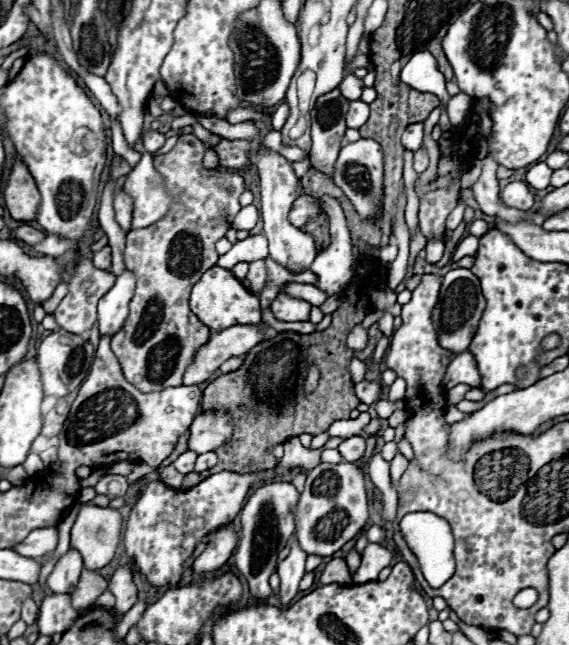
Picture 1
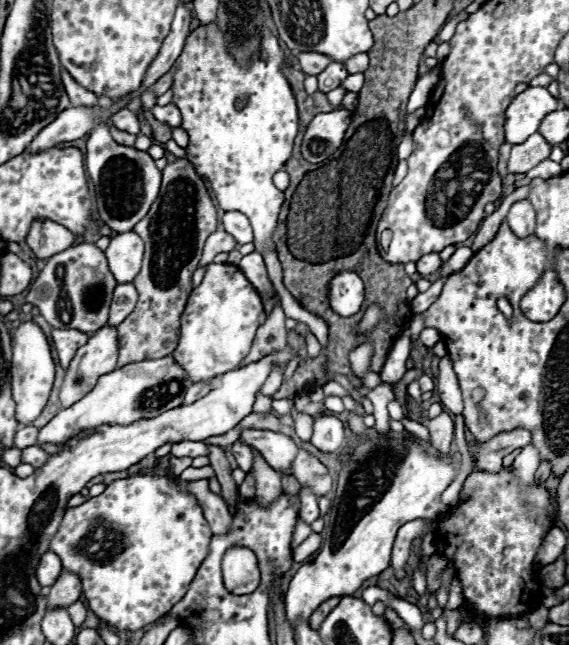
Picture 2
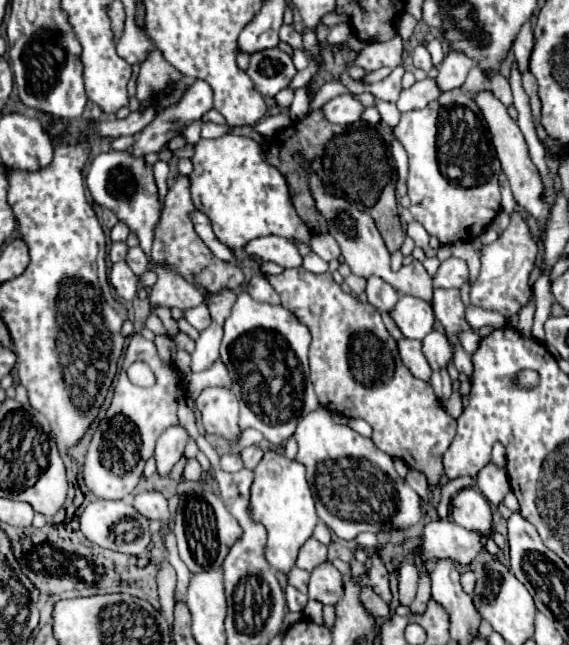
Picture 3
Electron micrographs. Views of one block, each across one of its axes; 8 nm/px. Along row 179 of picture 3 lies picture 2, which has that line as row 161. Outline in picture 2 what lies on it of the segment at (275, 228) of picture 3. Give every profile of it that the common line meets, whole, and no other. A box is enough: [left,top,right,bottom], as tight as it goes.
[172,24,298,250]

